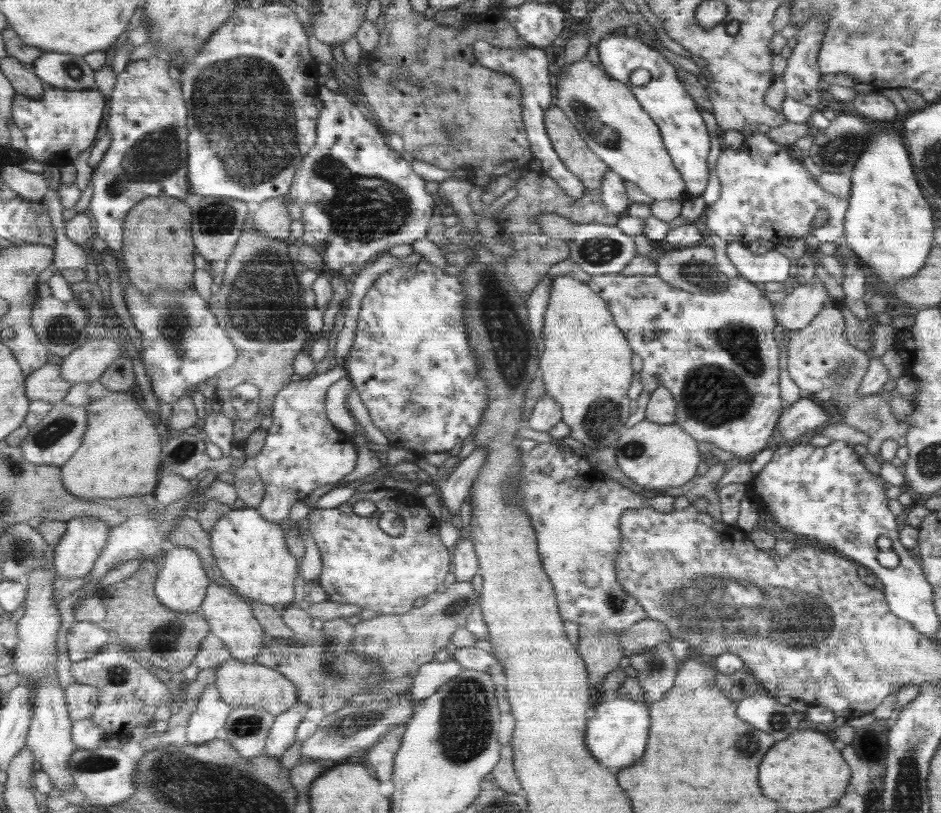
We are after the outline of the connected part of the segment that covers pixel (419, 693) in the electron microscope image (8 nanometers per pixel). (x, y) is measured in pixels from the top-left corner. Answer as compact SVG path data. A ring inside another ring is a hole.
M453 655L451 659L445 662L432 661L430 664L424 664L418 670L414 677L414 683L409 690L416 703L423 702L426 698L432 697L432 694L443 686L448 680L455 678L462 672L462 667L455 661Z

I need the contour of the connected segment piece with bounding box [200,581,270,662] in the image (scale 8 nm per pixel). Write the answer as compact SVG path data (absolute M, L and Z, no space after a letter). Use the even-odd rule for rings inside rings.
M218 581L211 582L207 599L200 611L210 622L212 632L222 638L232 649L233 656L241 661L253 662L264 646L264 638L270 637L255 617L251 605L230 587Z

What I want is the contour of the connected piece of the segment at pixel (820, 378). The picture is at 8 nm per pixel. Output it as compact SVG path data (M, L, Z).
M829 296L822 311L812 319L808 327L800 331L792 331L786 335L788 348L789 377L801 388L805 394L828 392L828 388L835 390L831 405L841 414L840 422L857 428L868 435L867 450L878 456L878 450L884 440L904 438L909 431L911 422L908 417L899 421L890 410L889 399L884 394L871 394L857 397L857 390L861 380L871 368L872 356L868 351L860 350L844 338L844 315L838 308L838 299Z

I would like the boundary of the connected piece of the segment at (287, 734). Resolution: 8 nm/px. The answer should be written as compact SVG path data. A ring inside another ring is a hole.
M299 700L294 707L276 717L266 738L263 753L272 758L281 758L286 749L294 745L297 726L309 709L306 703Z

